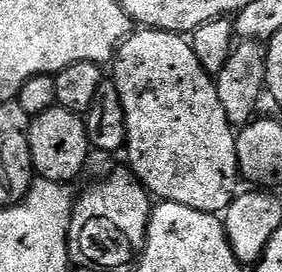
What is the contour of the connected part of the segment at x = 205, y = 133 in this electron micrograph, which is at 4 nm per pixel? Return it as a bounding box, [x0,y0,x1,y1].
[112,28,239,215]

